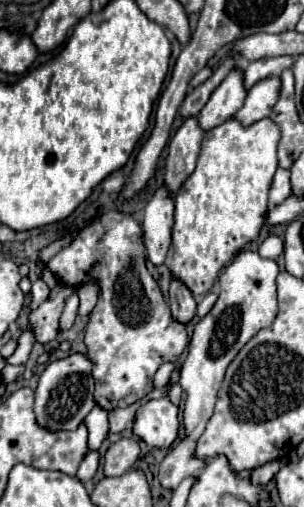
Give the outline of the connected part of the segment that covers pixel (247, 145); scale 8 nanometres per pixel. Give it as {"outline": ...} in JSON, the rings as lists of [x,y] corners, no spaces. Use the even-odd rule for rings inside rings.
{"outline":[[[235,118],[209,130],[203,138],[195,172],[185,180],[175,198],[175,226],[173,226],[173,256],[169,260],[171,276],[183,282],[191,294],[205,296],[211,292],[221,268],[229,264],[237,252],[259,238],[267,214],[267,192],[277,170],[277,142],[281,132],[277,124],[263,118],[251,126],[241,126]]]}

